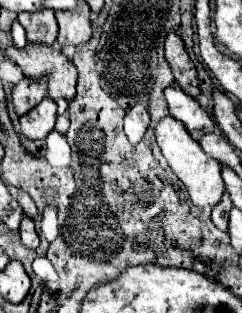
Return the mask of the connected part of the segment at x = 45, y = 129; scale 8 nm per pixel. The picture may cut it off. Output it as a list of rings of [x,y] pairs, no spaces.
[[[43,98],[41,104],[21,116],[21,130],[23,136],[29,140],[43,140],[55,126],[57,118],[57,104],[49,98]]]

